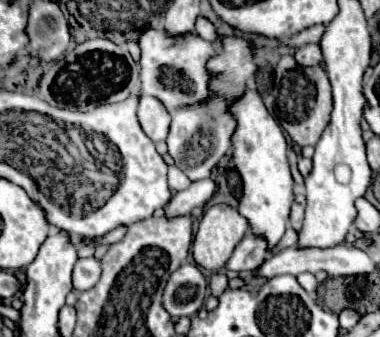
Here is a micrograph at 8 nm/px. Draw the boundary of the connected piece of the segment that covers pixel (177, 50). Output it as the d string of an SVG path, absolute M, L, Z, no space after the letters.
M146 27L140 31L140 91L144 95L152 95L162 105L172 109L182 109L188 105L196 105L210 99L208 83L212 79L212 73L206 69L208 59L218 55L218 49L214 43L204 41L194 31L182 33L182 35L170 35L164 29L152 29Z

